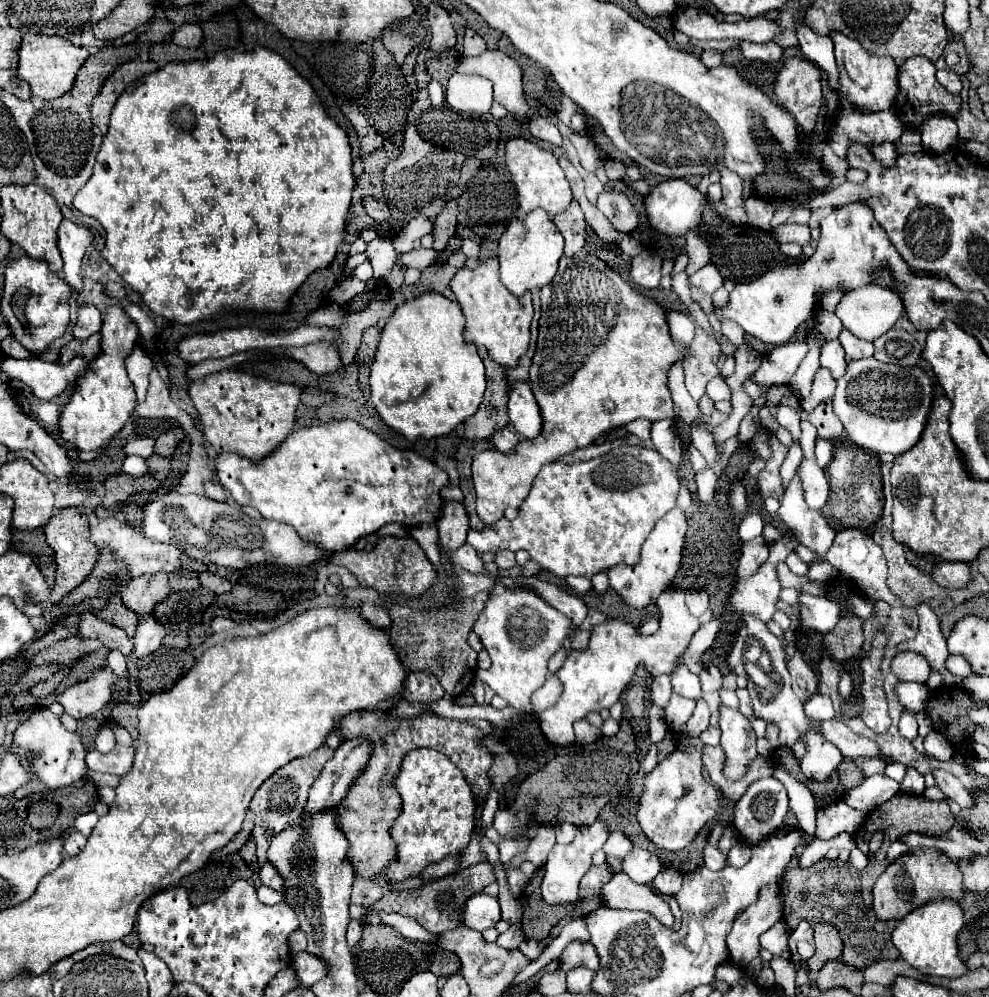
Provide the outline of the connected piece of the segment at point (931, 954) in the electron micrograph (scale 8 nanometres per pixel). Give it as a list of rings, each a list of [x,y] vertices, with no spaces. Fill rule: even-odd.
[[[931,900],[909,912],[903,920],[897,922],[897,928],[891,934],[895,948],[901,952],[901,958],[907,960],[913,968],[929,976],[947,976],[957,978],[967,972],[967,966],[957,954],[957,932],[965,926],[965,916],[959,900]]]

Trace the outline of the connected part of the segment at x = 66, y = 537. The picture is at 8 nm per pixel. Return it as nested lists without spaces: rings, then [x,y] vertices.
[[[75,506],[55,510],[51,520],[45,526],[45,536],[47,536],[47,544],[55,550],[55,562],[57,562],[57,574],[55,574],[55,586],[51,590],[51,600],[59,602],[65,594],[69,594],[75,586],[79,586],[89,576],[89,572],[93,570],[97,562],[99,552],[95,544],[89,540],[89,524],[85,520],[85,514]]]

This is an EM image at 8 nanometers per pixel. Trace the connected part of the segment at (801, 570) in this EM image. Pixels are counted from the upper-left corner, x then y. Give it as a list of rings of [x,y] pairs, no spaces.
[[[791,554],[791,556],[785,560],[785,564],[787,564],[789,570],[791,570],[793,574],[797,574],[797,576],[805,576],[807,570],[809,570],[809,566],[807,566],[805,562],[801,562],[801,560],[797,558],[797,554]]]

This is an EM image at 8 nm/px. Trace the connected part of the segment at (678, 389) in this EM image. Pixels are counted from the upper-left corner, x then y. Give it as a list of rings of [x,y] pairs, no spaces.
[[[683,362],[673,364],[673,368],[669,370],[669,392],[673,398],[673,410],[675,416],[679,420],[683,420],[687,426],[693,426],[699,422],[699,408],[693,402],[693,398],[689,396],[685,384],[683,384]]]

